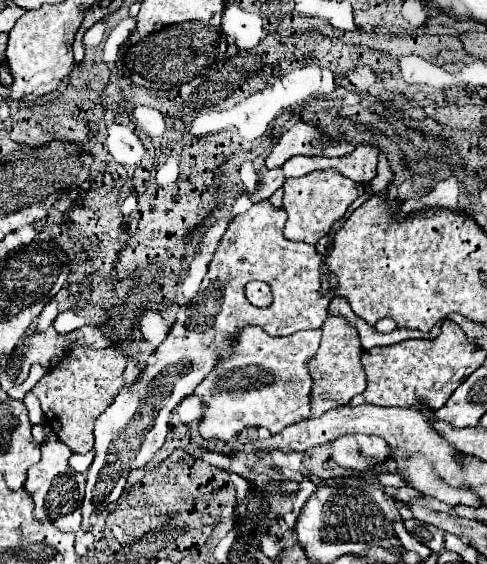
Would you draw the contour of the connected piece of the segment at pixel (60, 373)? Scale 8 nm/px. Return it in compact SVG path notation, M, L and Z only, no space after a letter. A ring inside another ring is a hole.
M79 348L69 352L33 386L31 392L39 398L47 424L73 452L85 454L93 448L93 424L123 388L123 370L125 356L121 352L113 348Z

